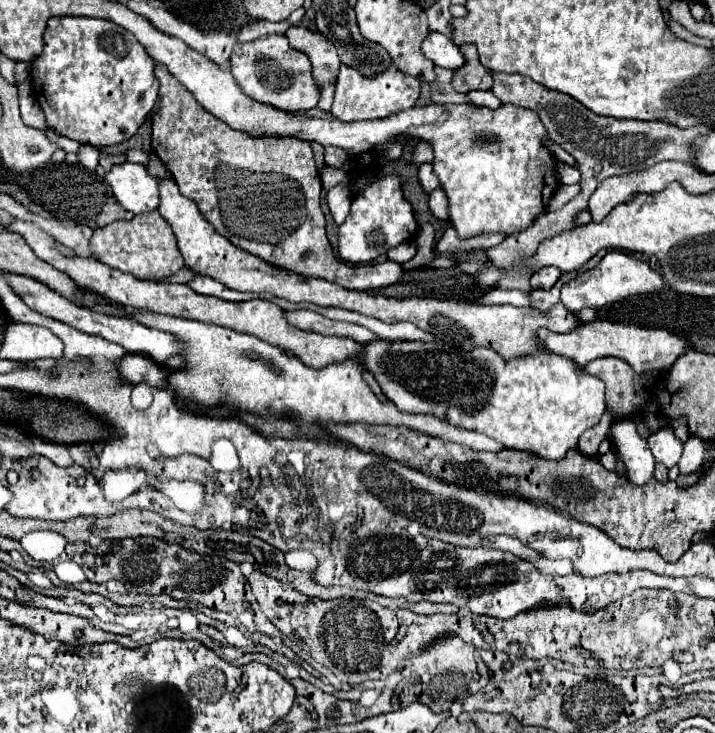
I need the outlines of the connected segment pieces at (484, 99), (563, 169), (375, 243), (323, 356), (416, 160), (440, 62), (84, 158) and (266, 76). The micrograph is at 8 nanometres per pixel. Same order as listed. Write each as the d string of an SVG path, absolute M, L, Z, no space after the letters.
M470 91L466 97L471 103L478 106L488 107L489 109L497 109L502 103L494 96L491 91Z
M562 161L558 163L556 173L558 173L560 183L564 183L564 185L572 185L572 183L578 183L580 181L580 171L576 167L570 167L570 165L562 163Z
M382 175L352 201L350 215L338 229L338 255L348 263L374 261L388 249L412 239L416 227L412 205L404 199L400 179L396 175Z
M16 219L8 231L20 233L26 243L32 247L32 251L44 259L46 263L54 265L56 269L68 273L80 287L90 289L100 293L102 297L120 303L124 307L134 307L134 309L148 309L154 313L164 313L164 315L172 315L172 317L184 317L184 319L196 319L196 321L206 321L206 323L214 323L214 325L222 325L222 327L230 327L236 329L240 333L250 333L256 335L258 339L270 343L270 345L278 345L280 349L296 355L302 363L310 365L310 367L326 367L334 361L344 361L346 357L356 357L360 353L360 343L352 341L350 337L328 337L328 335L316 335L310 331L302 331L296 329L292 325L288 325L288 321L282 315L282 309L276 303L270 303L266 299L252 299L252 301L224 301L218 297L210 297L210 295L200 295L196 291L192 291L188 285L180 285L180 283L156 283L156 281L142 281L136 279L130 273L122 273L118 269L112 269L92 257L84 259L84 257L64 257L62 253L58 253L52 245L52 237L48 233L44 233L38 225L34 223L26 223Z
M418 141L412 153L412 165L420 165L420 163L432 163L432 147L424 141Z
M430 31L426 35L426 39L422 43L422 51L434 65L444 67L444 69L458 69L464 63L464 55L452 43L452 39L448 39L446 35L442 35L438 31Z
M80 145L80 149L78 149L76 155L78 155L78 163L92 171L92 169L98 165L100 149L98 149L98 147L92 147L92 145Z
M264 35L254 41L240 43L238 51L232 51L230 55L230 71L248 97L266 105L274 105L282 111L312 109L320 97L320 91L312 79L308 55L292 49L284 35Z

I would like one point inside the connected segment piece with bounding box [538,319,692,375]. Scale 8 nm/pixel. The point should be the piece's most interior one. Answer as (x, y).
(645, 349)

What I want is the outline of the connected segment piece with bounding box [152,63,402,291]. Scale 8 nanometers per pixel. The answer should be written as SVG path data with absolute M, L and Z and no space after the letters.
M156 63L154 75L160 81L160 109L152 117L152 149L162 159L166 169L172 173L180 193L194 199L200 213L214 229L232 241L236 247L272 263L282 269L294 271L306 277L326 279L344 289L380 289L392 285L400 279L402 267L394 261L384 263L368 263L368 265L348 265L342 263L330 247L324 231L324 213L320 209L320 191L322 183L318 177L318 169L312 157L312 149L308 141L296 141L296 137L250 137L244 131L232 129L228 123L220 121L212 113L208 113L194 95L180 85L164 65Z

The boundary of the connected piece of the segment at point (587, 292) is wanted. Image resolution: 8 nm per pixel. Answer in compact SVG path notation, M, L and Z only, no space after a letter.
M608 251L594 269L578 273L576 279L564 283L562 303L570 311L580 311L586 307L604 307L620 299L626 299L634 293L650 293L660 287L662 287L662 277L658 271L650 269L648 261L636 259L634 255L624 253L624 251Z

